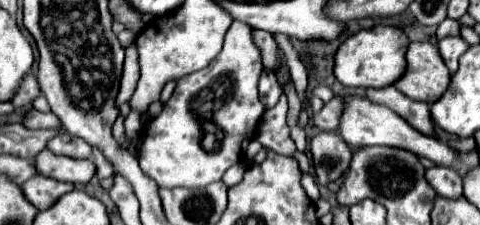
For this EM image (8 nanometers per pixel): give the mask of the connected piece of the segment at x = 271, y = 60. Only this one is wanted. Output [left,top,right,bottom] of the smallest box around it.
[251,29,279,69]

